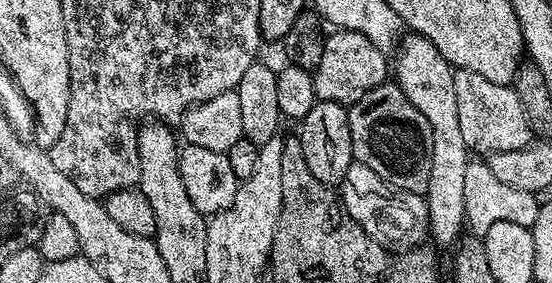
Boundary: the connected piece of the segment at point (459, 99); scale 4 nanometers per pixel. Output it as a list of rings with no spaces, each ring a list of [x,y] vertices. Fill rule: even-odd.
[[[467,70],[457,71],[454,83],[456,116],[460,119],[464,144],[471,152],[478,156],[489,156],[500,152],[512,152],[512,148],[524,148],[531,142],[528,120],[524,120],[524,108],[513,85],[492,84],[492,80],[484,80],[484,76],[476,76],[476,72]]]

